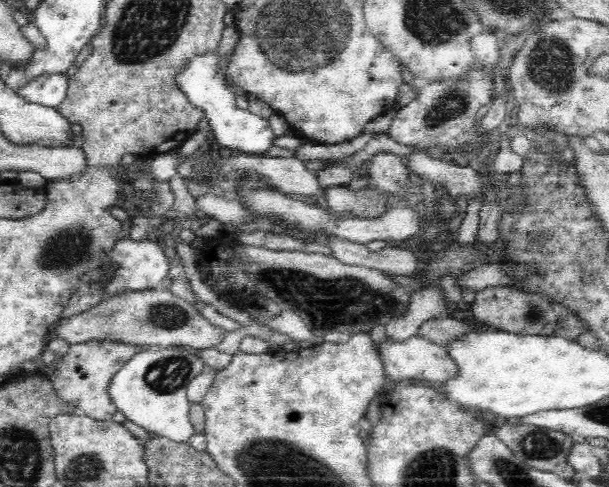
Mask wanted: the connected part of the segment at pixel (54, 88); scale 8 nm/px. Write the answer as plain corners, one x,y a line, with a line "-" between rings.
45,74
36,80
30,81
20,88
17,93
26,99
26,102
44,106
56,107
64,101
67,95
69,79
66,74

